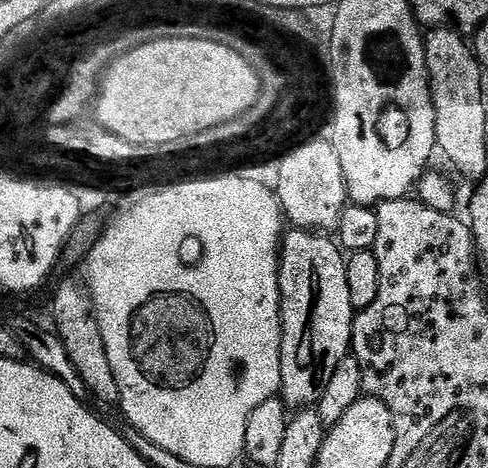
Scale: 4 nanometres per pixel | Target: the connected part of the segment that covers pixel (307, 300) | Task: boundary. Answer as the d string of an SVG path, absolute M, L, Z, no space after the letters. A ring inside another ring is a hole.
M291 229L283 237L278 264L278 287L282 297L282 351L280 352L280 376L282 389L280 397L290 408L317 407L324 388L332 381L336 364L348 357L354 340L354 319L352 296L348 296L346 258L337 241L330 242L325 233L313 230Z

